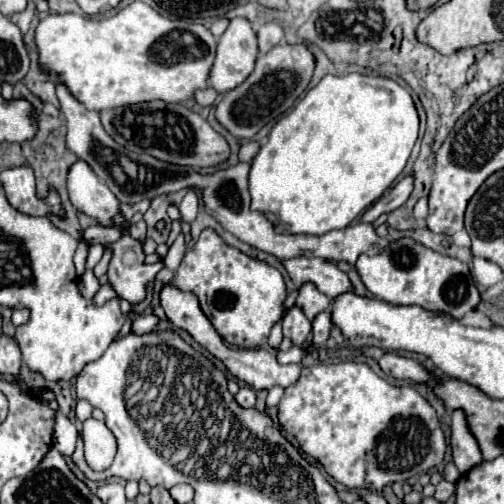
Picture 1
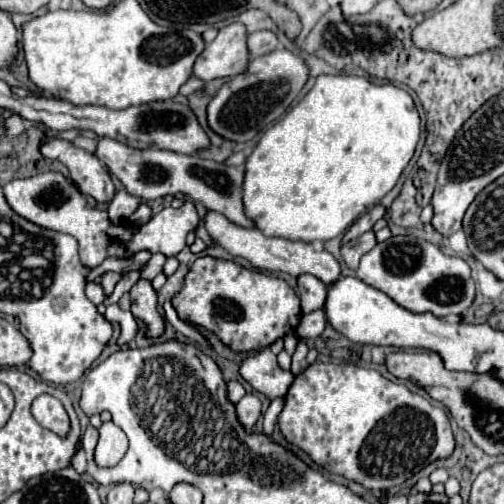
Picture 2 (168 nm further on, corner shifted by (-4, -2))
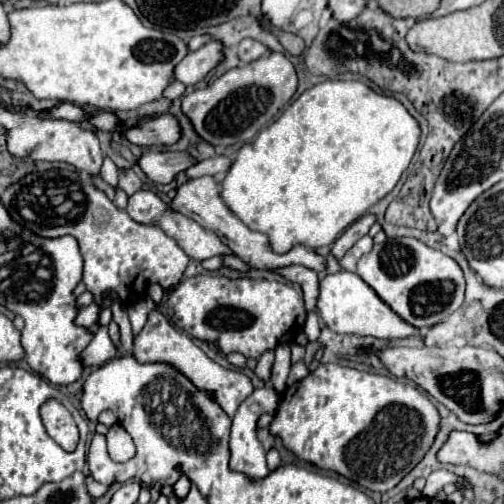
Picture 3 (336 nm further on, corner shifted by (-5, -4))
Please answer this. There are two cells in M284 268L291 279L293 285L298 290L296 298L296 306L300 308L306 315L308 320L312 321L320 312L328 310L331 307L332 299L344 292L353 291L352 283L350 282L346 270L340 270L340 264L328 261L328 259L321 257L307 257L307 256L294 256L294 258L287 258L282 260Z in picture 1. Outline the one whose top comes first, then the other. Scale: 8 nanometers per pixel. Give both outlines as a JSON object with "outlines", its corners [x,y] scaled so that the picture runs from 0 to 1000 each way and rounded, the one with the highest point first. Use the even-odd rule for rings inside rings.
{"outlines":[[[[583,508],[560,516],[563,532],[587,571],[619,560],[635,579],[657,593],[700,577],[687,536],[675,524],[637,510]]],[[[619,560],[595,567],[589,579],[587,607],[619,637],[635,619],[657,609],[659,593],[645,587]]]]}

